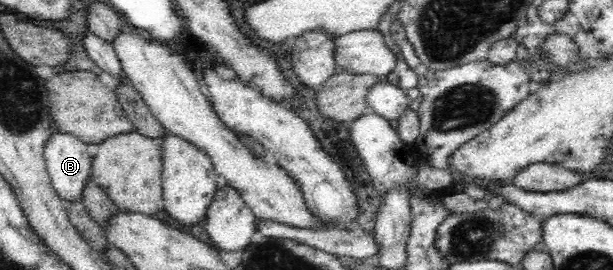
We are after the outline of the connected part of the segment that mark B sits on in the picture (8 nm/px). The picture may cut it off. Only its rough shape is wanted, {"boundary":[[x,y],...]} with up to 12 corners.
{"boundary":[[57,129],[44,150],[52,186],[82,202],[92,178],[88,144]]}

